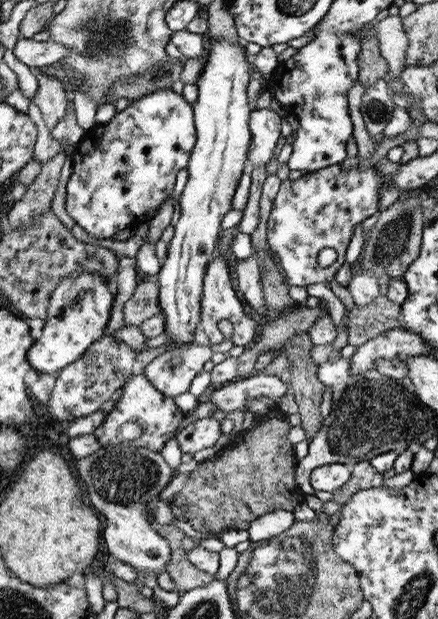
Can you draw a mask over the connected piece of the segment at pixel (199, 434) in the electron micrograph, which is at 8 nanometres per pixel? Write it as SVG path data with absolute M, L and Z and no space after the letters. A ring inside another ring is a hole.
M213 417L199 419L195 423L189 423L183 431L175 437L182 453L200 452L202 449L209 449L223 438L224 430L221 423Z

